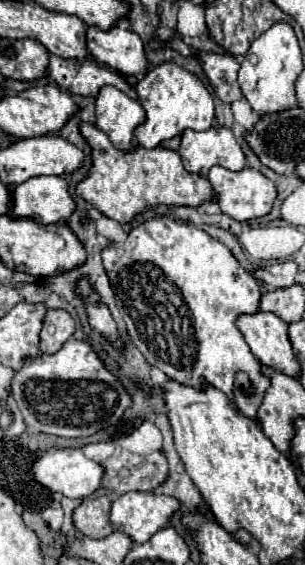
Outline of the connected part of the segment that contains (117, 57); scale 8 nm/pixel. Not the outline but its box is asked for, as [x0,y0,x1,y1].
[86,26,150,80]

